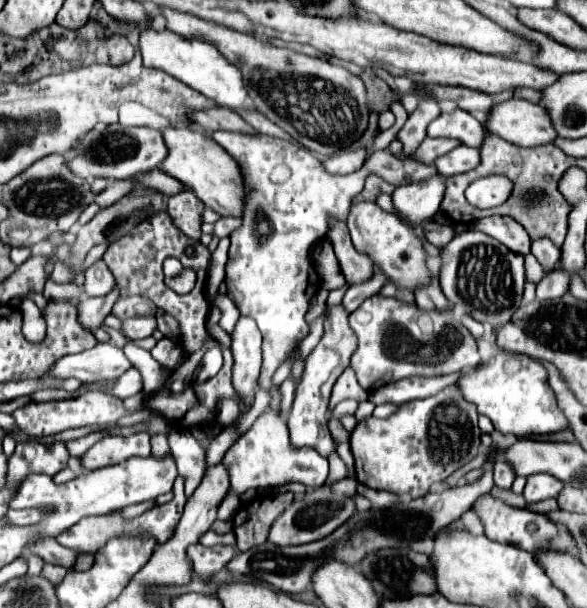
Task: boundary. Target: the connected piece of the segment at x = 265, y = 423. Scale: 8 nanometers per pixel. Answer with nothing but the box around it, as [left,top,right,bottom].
[217,389,329,521]

